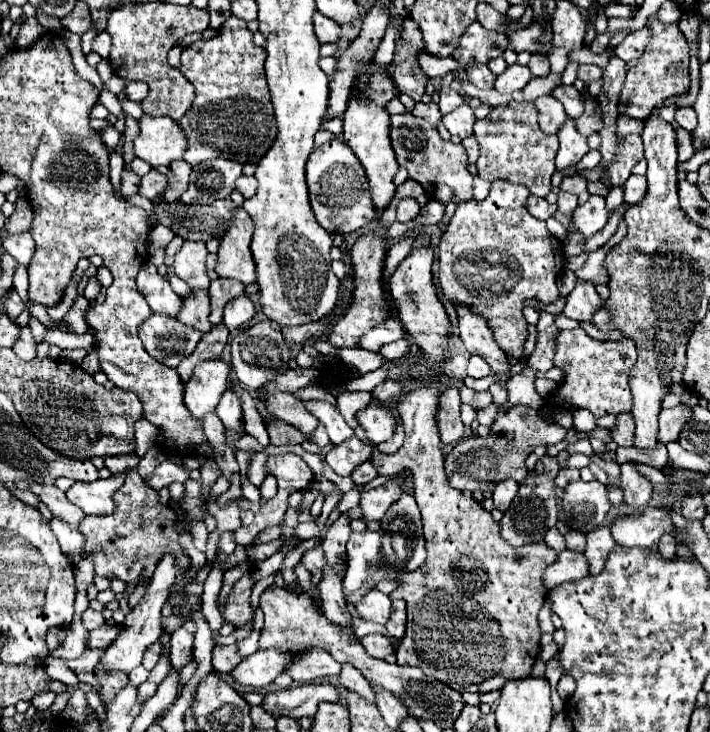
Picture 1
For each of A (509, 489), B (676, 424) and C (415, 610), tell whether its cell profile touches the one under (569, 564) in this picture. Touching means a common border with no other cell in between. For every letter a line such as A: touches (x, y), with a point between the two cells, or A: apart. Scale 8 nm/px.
A: apart
B: apart
C: touches (545, 569)

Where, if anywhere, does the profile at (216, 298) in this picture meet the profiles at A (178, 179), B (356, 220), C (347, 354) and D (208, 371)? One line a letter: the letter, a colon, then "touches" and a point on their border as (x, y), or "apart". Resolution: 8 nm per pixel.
A: apart
B: apart
C: apart
D: apart

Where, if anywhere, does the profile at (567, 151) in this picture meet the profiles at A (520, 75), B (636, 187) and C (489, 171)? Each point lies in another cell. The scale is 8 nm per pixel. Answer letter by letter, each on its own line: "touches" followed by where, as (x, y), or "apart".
A: apart
B: apart
C: touches (557, 152)

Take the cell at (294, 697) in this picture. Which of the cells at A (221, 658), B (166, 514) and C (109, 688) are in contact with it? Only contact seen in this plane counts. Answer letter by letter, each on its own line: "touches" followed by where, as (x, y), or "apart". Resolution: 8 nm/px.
A: apart
B: apart
C: apart

